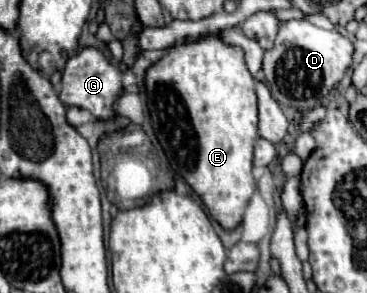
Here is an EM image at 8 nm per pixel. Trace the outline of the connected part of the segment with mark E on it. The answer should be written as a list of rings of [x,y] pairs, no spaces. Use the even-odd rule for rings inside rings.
[[[217,35],[181,41],[171,47],[169,55],[165,55],[153,67],[149,67],[145,85],[149,97],[151,123],[173,171],[193,187],[193,191],[201,197],[203,205],[207,207],[209,215],[223,229],[231,231],[239,227],[243,211],[249,199],[253,197],[253,193],[257,191],[251,167],[253,167],[253,147],[255,141],[259,139],[255,83],[245,65],[243,51],[239,47],[221,43]]]

